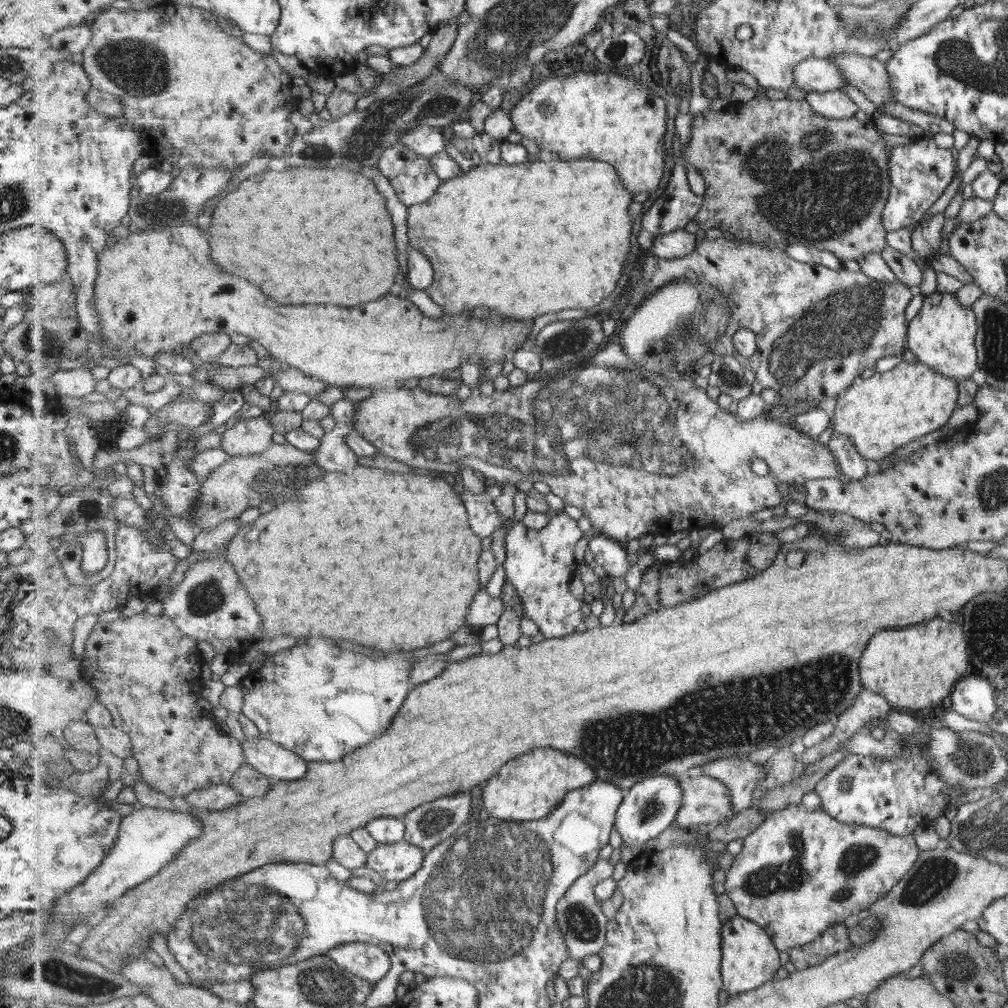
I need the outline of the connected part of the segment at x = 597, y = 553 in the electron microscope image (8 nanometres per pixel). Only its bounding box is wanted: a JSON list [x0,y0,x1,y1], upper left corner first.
[588,534,634,578]

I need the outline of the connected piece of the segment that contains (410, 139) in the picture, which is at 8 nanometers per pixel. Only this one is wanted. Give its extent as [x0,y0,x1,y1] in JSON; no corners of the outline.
[399,124,446,160]

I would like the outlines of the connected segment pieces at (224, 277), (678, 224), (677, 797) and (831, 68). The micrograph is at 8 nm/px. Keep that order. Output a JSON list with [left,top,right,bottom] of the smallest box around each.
[[95,221,533,388],[640,160,704,236],[616,774,685,847],[795,58,849,92]]

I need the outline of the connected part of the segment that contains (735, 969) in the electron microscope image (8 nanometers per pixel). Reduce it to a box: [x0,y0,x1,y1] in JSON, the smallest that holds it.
[722,915,782,996]

